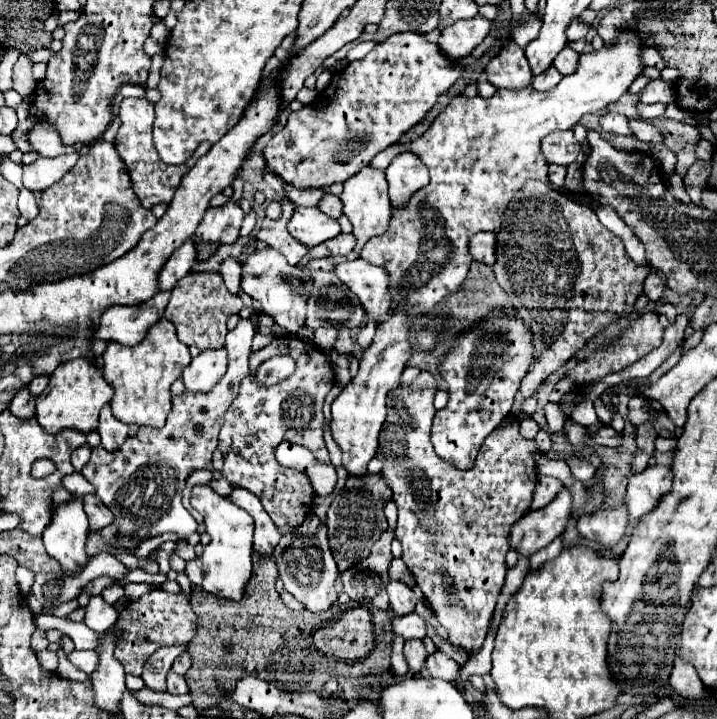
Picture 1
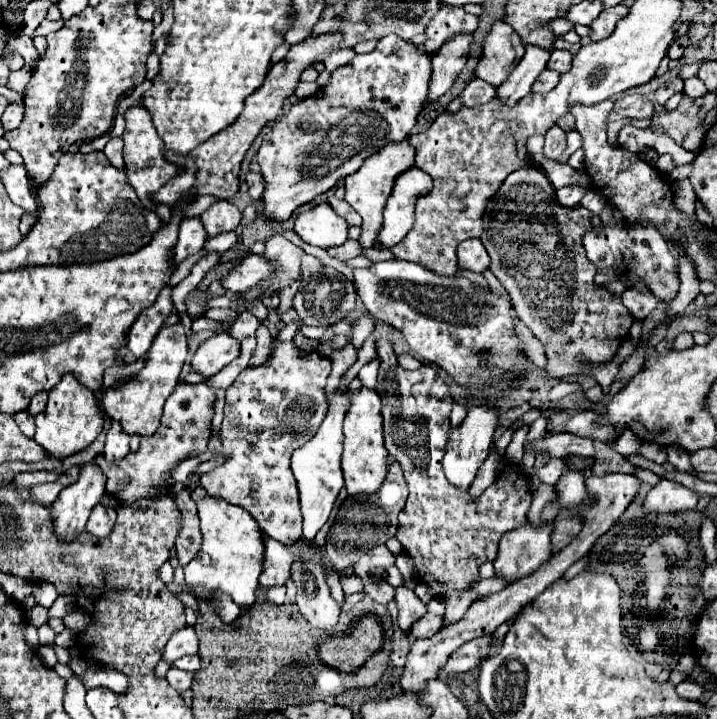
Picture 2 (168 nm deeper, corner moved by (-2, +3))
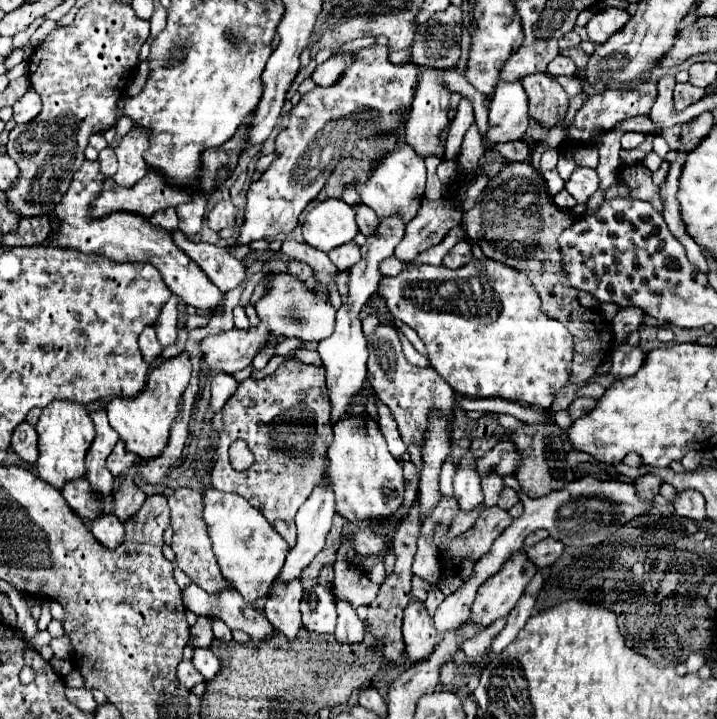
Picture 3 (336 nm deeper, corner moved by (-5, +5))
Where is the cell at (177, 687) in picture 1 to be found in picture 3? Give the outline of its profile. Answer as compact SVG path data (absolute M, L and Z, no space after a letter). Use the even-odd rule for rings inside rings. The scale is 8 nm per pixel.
M182 660L182 662L178 664L178 678L180 678L180 682L182 682L184 686L188 686L188 688L194 688L196 684L204 682L204 676L194 668L194 664L192 664L190 660Z

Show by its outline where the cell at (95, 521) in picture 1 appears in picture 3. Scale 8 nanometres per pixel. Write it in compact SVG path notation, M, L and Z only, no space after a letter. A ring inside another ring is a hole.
M102 514L96 518L96 522L90 524L90 532L102 546L108 546L112 550L124 542L124 526L114 514Z

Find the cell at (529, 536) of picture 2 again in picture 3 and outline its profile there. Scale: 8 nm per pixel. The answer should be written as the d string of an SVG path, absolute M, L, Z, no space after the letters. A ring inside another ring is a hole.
M524 550L516 552L506 566L500 570L500 574L488 578L488 582L484 582L476 594L476 600L470 608L470 616L458 626L458 634L460 634L460 642L474 638L478 632L482 632L486 626L490 626L494 620L498 618L506 618L510 614L510 610L514 608L514 604L518 602L518 598L522 596L526 584L532 580L532 576L536 574L534 566L528 566L528 560L524 558Z

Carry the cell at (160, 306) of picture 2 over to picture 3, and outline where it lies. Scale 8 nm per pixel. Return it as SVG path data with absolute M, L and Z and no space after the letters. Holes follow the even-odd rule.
M148 326L142 334L140 334L140 350L142 350L142 356L146 358L148 364L152 364L160 354L162 354L162 346L160 342L156 340L156 332L152 326Z

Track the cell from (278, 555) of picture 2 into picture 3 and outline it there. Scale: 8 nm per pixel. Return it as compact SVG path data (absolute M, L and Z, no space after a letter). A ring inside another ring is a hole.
M290 582L276 594L276 598L268 598L264 606L266 618L276 626L278 632L282 632L290 642L298 636L302 628L302 618L300 618L300 602L302 602L304 590L300 582Z

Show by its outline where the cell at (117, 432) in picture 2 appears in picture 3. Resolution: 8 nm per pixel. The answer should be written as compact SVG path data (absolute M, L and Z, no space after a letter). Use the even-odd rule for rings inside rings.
M118 440L116 446L114 446L114 450L112 450L112 454L110 454L108 460L106 460L106 468L112 472L114 478L118 478L118 476L126 474L128 468L130 468L132 464L136 464L136 462L138 462L138 458L136 458L134 454L128 454L128 452L124 450L124 444Z

